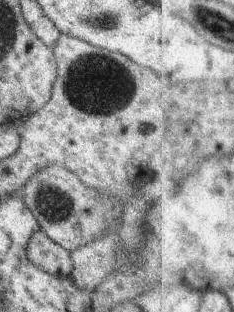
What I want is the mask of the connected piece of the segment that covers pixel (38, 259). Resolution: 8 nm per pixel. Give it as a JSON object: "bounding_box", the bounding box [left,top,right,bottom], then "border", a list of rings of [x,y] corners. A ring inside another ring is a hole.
{"bounding_box":[26,232,72,276],"border":[[[45,232],[33,233],[26,243],[27,259],[51,275],[68,276],[72,270],[69,254],[66,249],[57,245],[46,236]]]}

